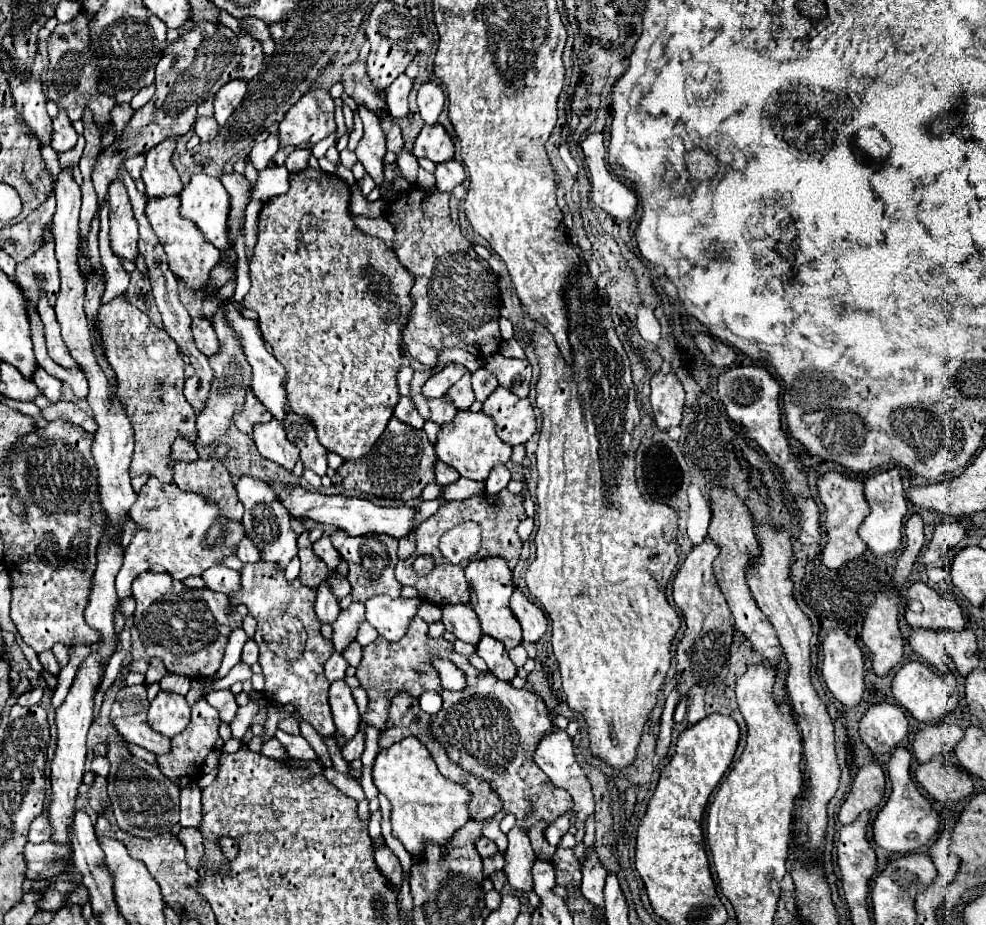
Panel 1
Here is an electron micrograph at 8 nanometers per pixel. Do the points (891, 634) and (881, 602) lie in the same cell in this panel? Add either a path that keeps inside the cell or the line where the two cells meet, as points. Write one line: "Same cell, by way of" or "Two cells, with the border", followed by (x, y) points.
Same cell, by way of (890, 618)

